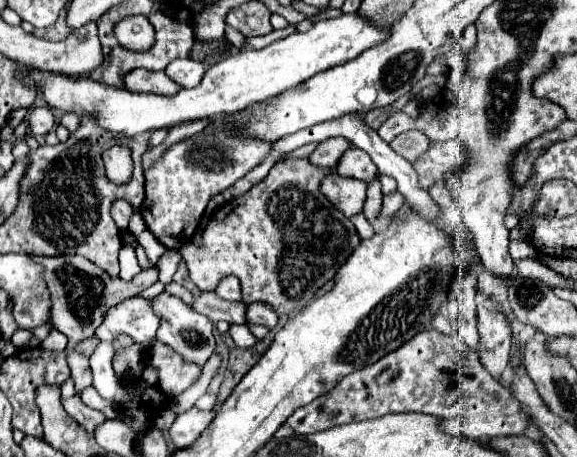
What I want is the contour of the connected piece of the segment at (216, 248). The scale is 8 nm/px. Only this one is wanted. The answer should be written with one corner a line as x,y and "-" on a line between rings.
287,157
287,159
281,159
279,163
275,163
273,169
269,171
269,175
267,175
261,183
257,183
255,187
251,187
243,197
239,197
239,199
235,199
235,201
231,201
231,203
225,203
221,209
217,209
217,211
213,213
211,221
207,223
205,231
203,231
203,247
195,247
193,243
187,243
187,245
181,245
181,249
179,249
179,253
183,255
183,259
185,259
187,267
189,267
189,273
191,273
193,283
195,283
201,291
211,291
215,290
225,275
235,275
235,277
241,281
241,287
243,287
243,303
245,303
245,305
251,305
251,303
259,303
259,301
261,301
261,303
265,303
265,305
271,305
277,315
291,315
293,311
303,309
305,305
309,305
309,303
315,299
317,289
323,287
329,279
335,277
337,269
351,257
353,249
359,245
357,231
355,231
351,219
347,219
339,209
335,209
335,207
329,203
329,199
327,199
327,197
321,193
321,189
319,189
321,179
323,179
325,175
329,175
329,173
335,173
335,167
333,167
333,169
321,169
321,167
317,167
317,165
311,165
309,159
293,159
293,157

